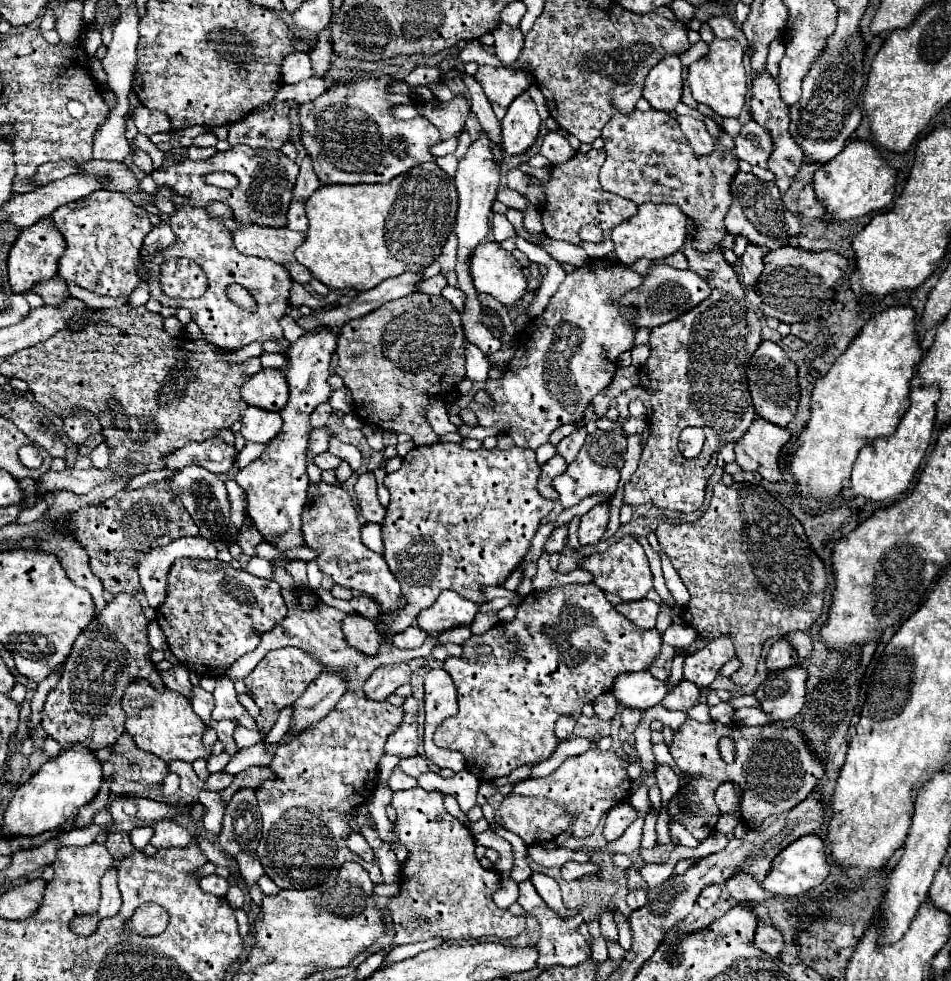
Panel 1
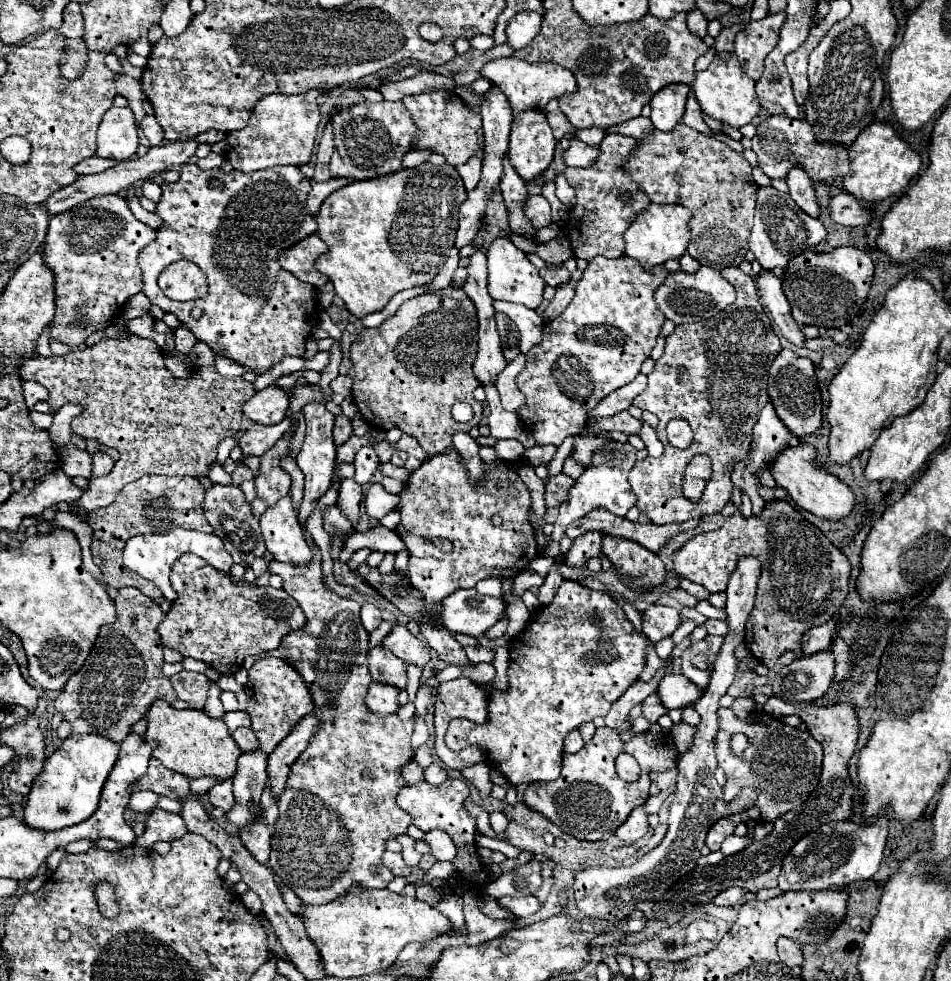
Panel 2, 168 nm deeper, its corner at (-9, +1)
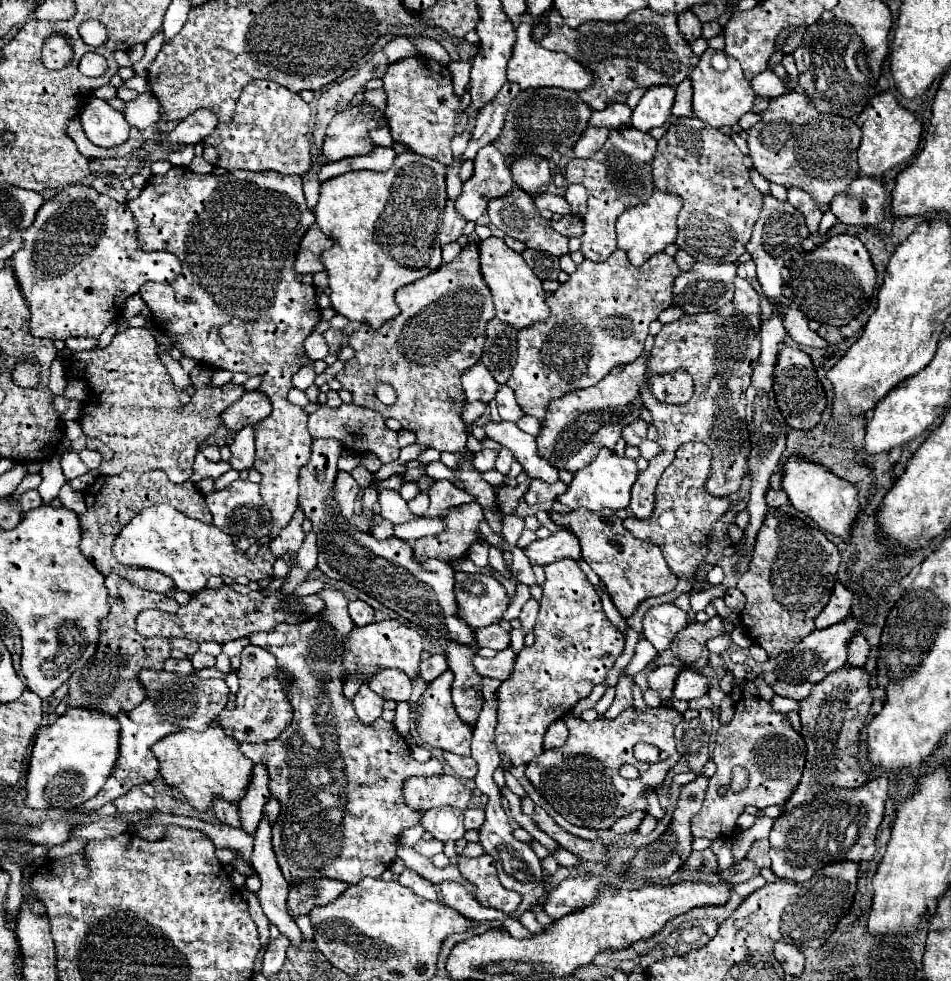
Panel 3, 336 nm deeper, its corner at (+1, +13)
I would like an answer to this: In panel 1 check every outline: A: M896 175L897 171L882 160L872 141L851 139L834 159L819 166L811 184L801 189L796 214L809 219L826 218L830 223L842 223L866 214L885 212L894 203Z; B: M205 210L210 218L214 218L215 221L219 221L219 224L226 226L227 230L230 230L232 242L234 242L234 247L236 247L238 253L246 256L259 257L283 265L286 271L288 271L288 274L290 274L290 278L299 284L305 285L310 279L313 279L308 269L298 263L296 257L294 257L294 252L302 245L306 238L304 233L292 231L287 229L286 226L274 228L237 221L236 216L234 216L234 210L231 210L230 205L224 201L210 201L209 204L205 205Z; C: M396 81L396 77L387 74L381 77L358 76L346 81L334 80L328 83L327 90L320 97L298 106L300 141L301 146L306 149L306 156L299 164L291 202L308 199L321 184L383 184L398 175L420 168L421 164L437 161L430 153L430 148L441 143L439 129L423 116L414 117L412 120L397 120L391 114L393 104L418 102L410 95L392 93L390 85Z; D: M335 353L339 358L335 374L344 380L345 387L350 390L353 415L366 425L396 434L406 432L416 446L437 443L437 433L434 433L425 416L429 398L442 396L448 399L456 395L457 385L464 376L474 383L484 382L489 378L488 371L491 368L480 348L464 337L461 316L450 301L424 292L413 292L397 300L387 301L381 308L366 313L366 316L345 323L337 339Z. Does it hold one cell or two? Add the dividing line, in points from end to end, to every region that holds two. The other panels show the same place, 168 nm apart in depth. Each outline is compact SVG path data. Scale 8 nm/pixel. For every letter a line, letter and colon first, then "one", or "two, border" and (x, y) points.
A: two, border (811, 183), (817, 201), (826, 212), (826, 217)
B: one
C: two, border (306, 155), (312, 160), (313, 170), (321, 183)
D: two, border (464, 337), (462, 340), (466, 375)

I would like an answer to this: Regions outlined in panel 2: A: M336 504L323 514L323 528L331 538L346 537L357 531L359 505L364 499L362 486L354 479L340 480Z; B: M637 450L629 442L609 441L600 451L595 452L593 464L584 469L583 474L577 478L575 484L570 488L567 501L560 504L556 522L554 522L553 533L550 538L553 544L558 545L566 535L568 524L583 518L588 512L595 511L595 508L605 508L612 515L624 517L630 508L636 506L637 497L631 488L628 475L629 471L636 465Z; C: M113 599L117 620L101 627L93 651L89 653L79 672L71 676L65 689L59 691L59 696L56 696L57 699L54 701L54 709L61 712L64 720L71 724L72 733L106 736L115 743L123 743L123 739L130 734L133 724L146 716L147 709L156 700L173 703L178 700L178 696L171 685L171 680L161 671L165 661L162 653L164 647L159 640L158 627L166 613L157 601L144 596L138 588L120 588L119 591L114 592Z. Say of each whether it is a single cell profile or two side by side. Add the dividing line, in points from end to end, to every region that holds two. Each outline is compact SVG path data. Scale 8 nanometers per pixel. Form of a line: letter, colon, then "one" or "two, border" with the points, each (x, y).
A: two, border (335, 505), (350, 521), (353, 530)
B: one
C: one

